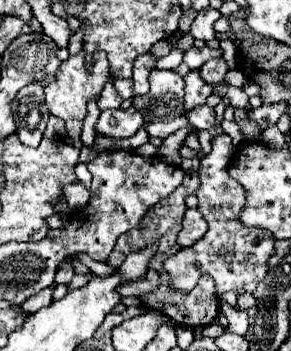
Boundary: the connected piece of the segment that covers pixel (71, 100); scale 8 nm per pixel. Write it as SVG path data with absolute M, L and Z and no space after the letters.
M83 51L77 53L77 55L71 55L65 63L61 63L55 77L57 77L55 83L45 87L45 105L47 105L51 115L55 115L55 117L59 117L63 121L69 121L69 119L81 119L83 121L85 115L87 115L87 103L91 99L99 99L105 83L111 79L109 77L109 65L107 65L105 57L97 57L97 61L93 65L93 71L89 73L85 69Z

